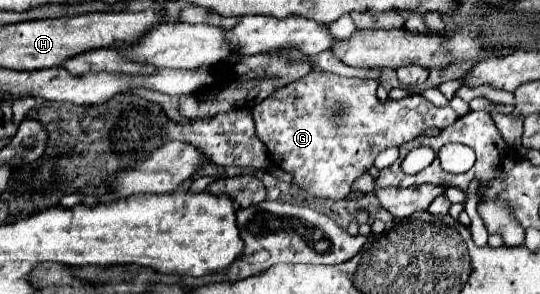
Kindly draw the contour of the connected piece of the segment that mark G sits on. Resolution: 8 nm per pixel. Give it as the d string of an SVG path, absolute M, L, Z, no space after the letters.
M312 71L254 105L256 135L266 145L270 161L292 173L294 183L316 197L346 199L354 179L372 167L380 151L400 147L422 135L428 127L444 129L458 119L450 105L436 107L422 95L380 103L376 87L378 83L370 79L348 79L326 71Z

